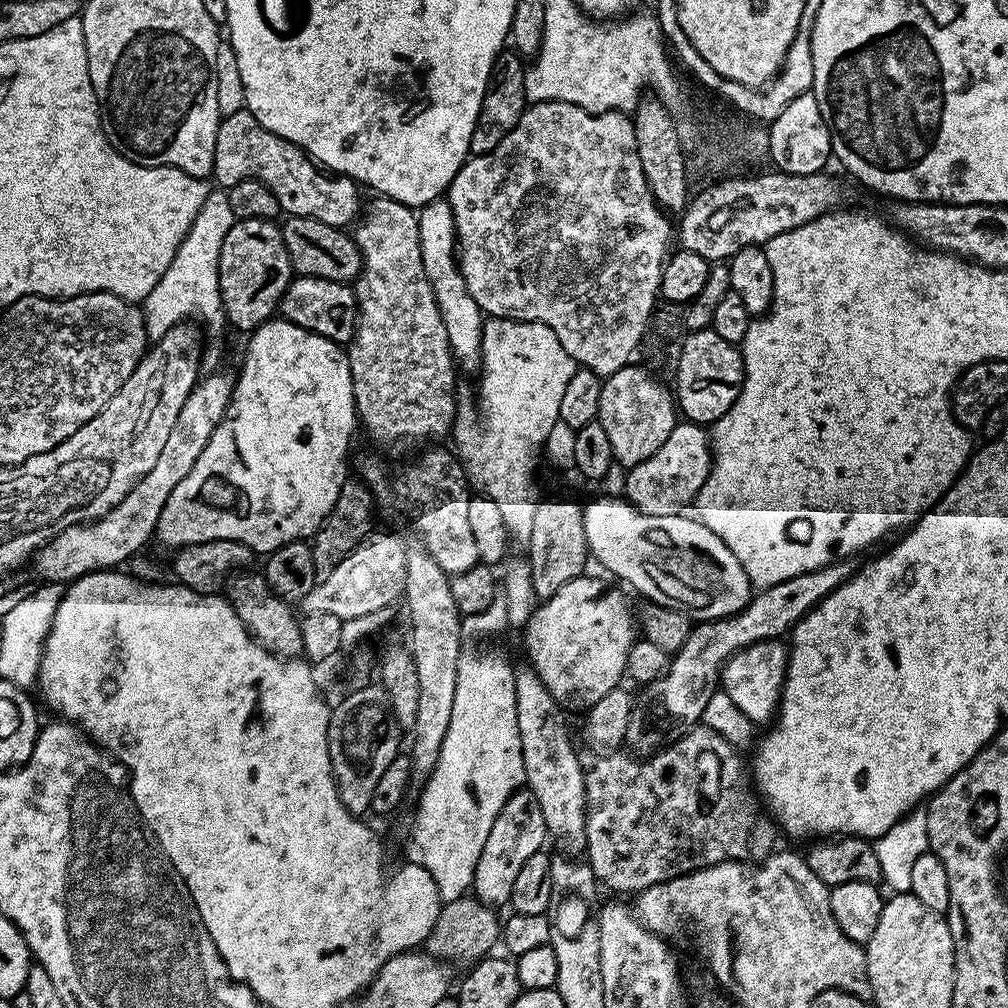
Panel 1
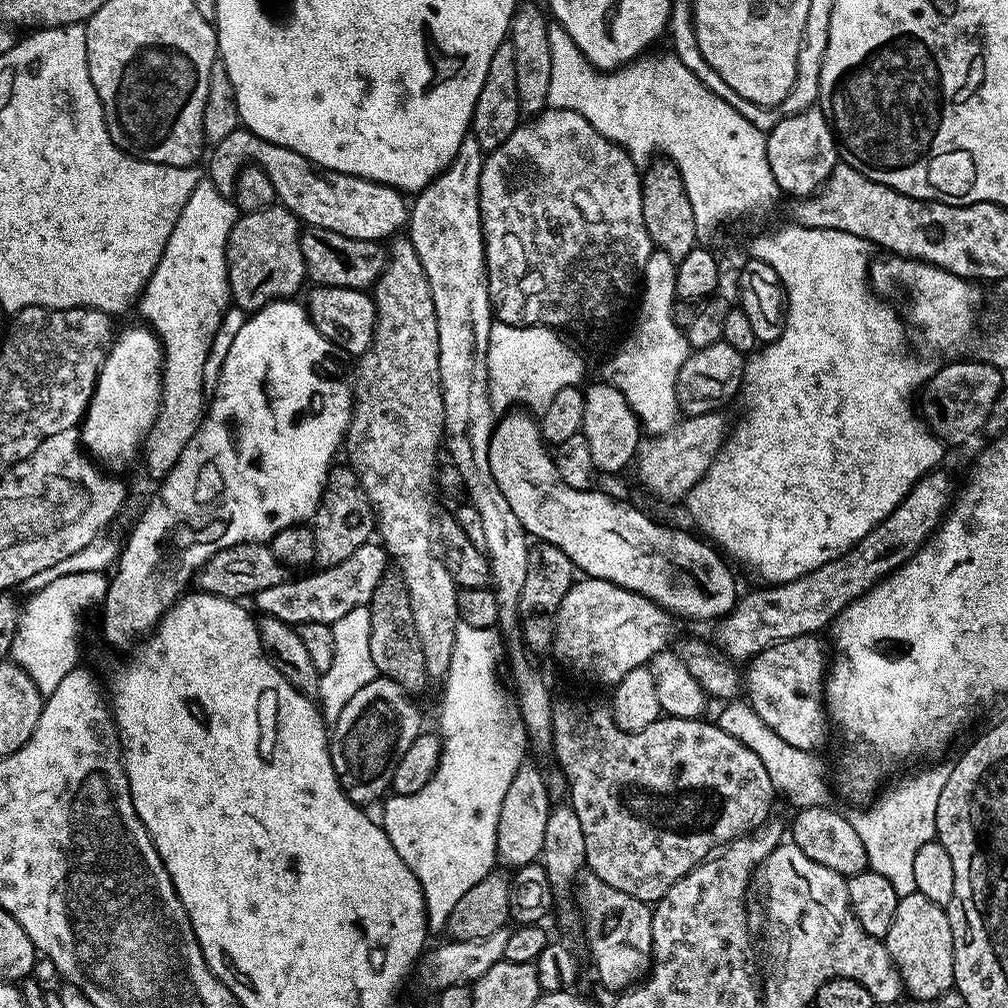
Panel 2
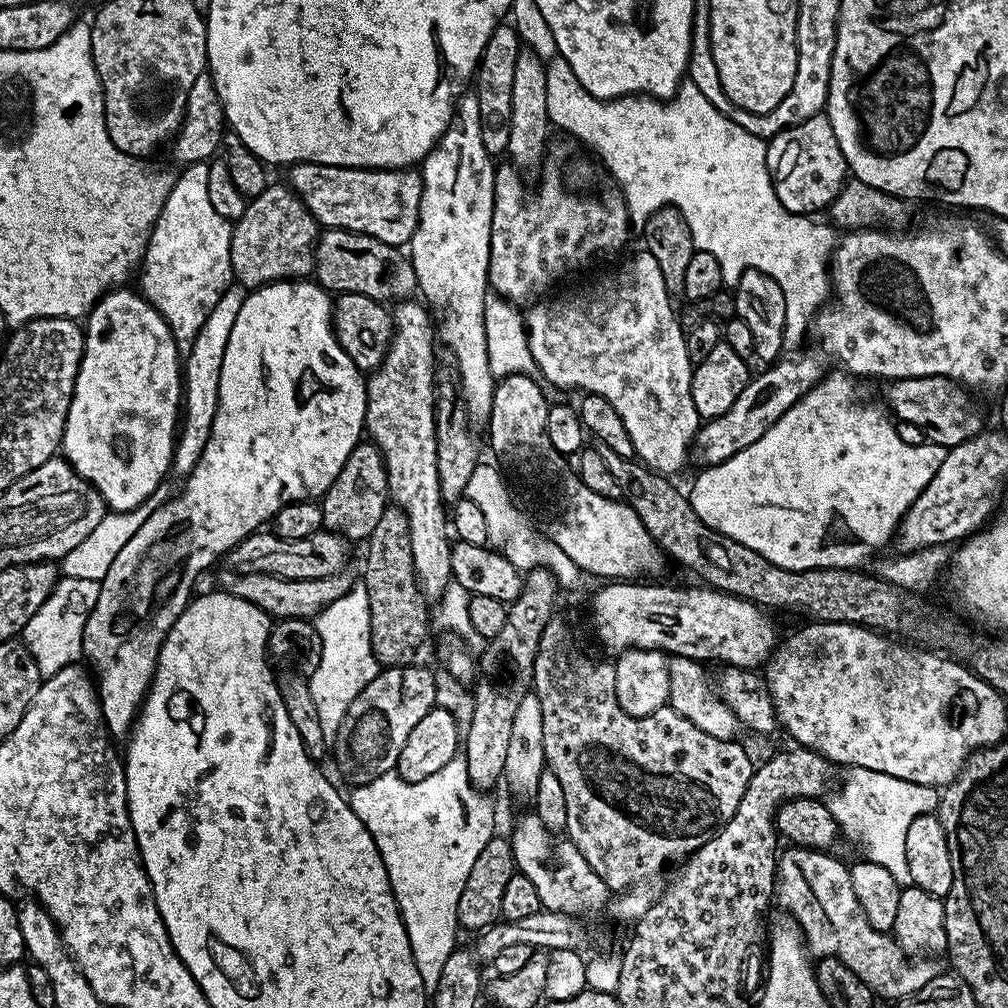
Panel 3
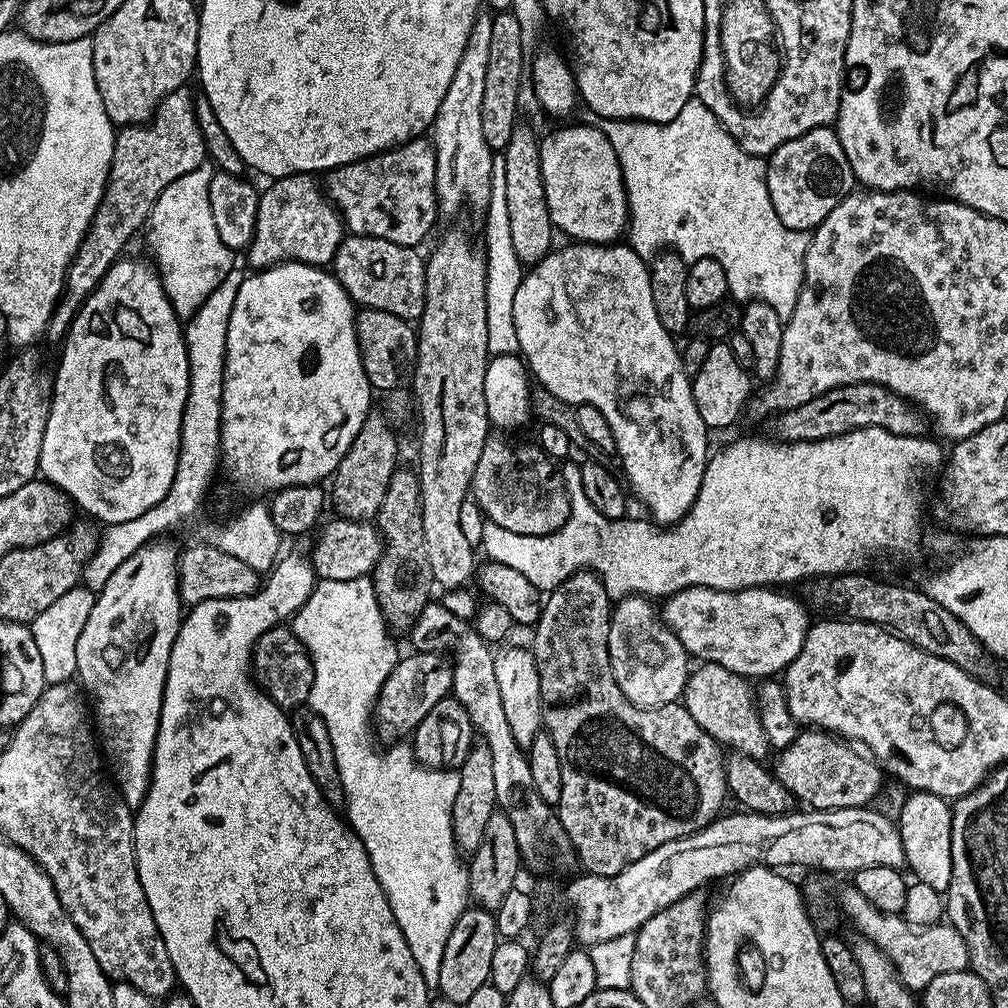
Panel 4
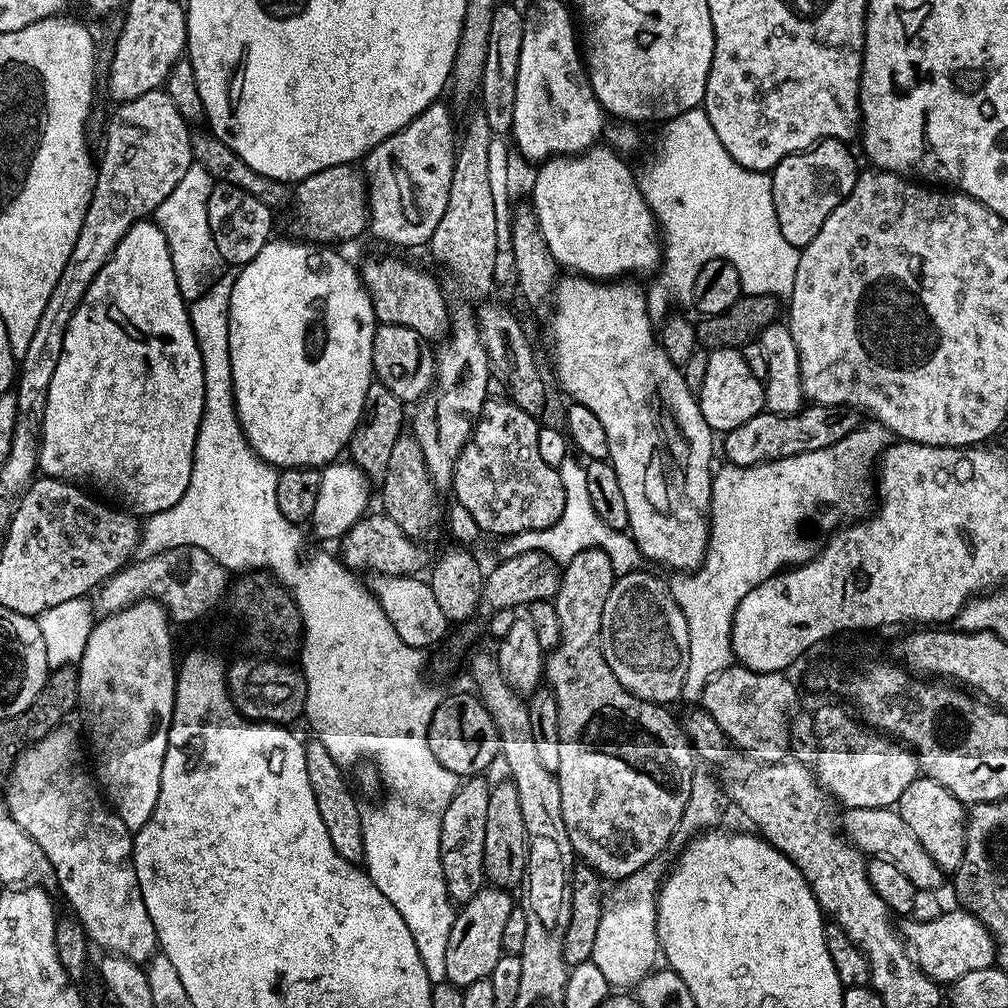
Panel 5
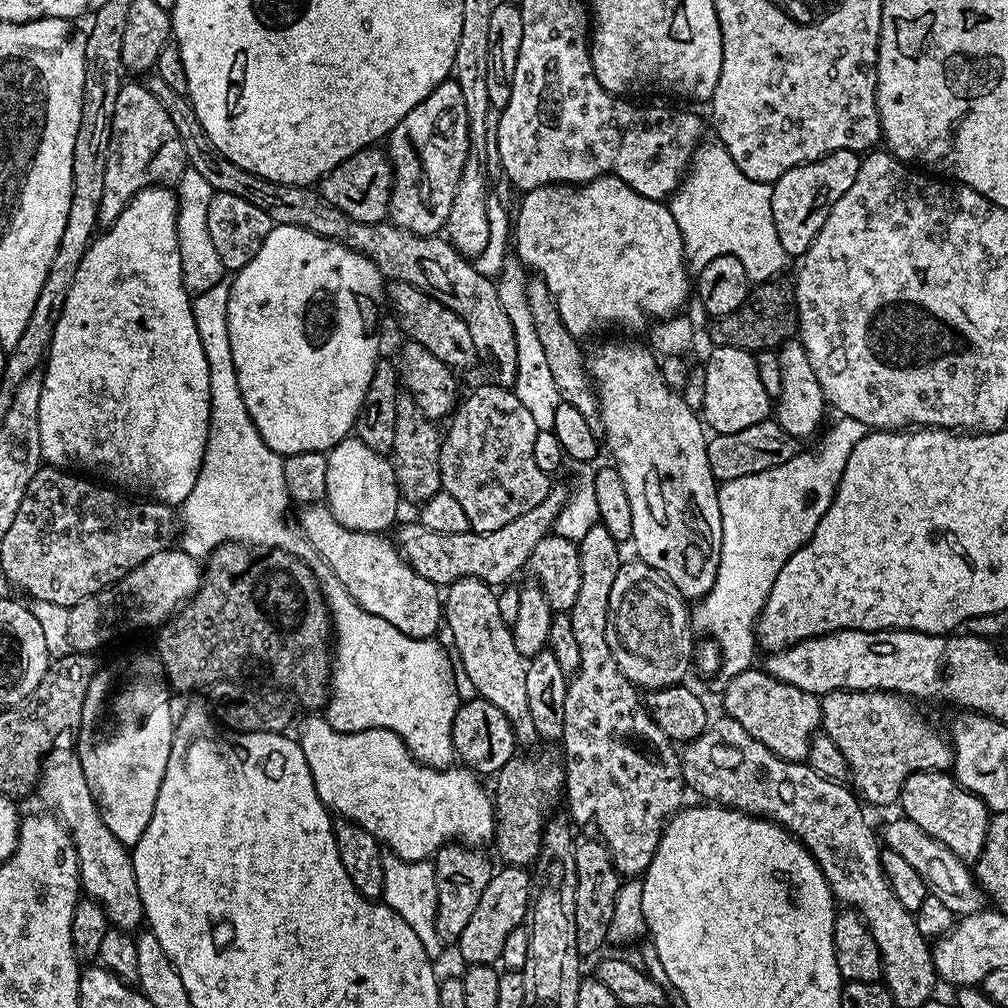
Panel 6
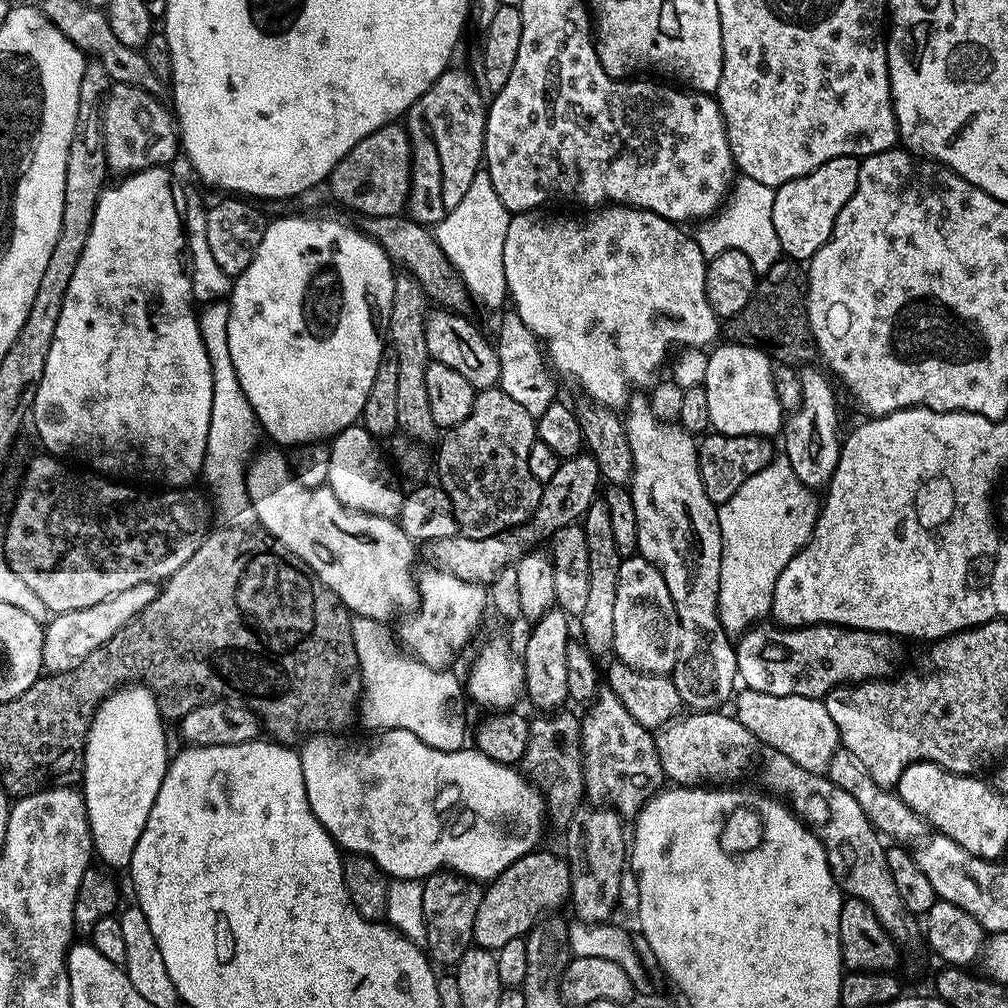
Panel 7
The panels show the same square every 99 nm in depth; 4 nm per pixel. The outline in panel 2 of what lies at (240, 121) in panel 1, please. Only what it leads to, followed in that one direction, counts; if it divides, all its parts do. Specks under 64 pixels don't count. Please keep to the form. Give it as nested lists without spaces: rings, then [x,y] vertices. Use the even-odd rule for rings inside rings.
[[[246,127],[235,128],[226,134],[226,138],[222,138],[222,142],[218,142],[211,152],[207,157],[206,176],[222,195],[231,197],[237,174],[244,169],[245,164],[256,164],[266,170],[266,175],[270,177],[277,201],[289,208],[296,219],[309,228],[334,230],[334,234],[346,234],[346,238],[384,242],[395,237],[407,225],[410,204],[405,193],[397,188],[376,184],[361,176],[320,168],[286,146],[258,138],[258,134]]]

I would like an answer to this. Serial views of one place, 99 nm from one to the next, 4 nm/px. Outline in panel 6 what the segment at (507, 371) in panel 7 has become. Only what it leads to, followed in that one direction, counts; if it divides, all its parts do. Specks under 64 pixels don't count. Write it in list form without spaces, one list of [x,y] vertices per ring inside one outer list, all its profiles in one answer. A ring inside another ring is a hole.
[[[510,250],[503,258],[503,268],[495,281],[498,298],[509,315],[511,326],[514,327],[515,346],[518,349],[518,370],[512,389],[522,402],[522,406],[533,415],[537,431],[548,432],[554,426],[555,411],[561,402],[558,390],[555,389],[554,378],[551,377],[550,366],[547,365],[546,354],[543,353],[542,342],[535,331],[534,318],[531,317],[530,304],[526,297],[529,279],[524,264],[516,256],[515,251]]]

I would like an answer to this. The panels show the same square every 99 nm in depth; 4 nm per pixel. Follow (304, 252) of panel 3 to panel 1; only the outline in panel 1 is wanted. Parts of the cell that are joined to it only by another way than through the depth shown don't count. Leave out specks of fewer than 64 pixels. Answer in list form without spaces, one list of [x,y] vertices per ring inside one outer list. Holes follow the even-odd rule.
[[[236,220],[222,241],[218,257],[218,290],[229,325],[251,333],[277,315],[280,299],[294,278],[290,254],[286,254],[283,227],[276,220]]]

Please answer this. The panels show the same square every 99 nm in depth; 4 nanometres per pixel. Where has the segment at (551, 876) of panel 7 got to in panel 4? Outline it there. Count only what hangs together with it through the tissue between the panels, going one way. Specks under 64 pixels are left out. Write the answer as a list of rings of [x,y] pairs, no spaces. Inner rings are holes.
[[[479,906],[465,908],[458,922],[454,922],[454,930],[450,930],[450,938],[446,942],[446,954],[442,954],[442,966],[438,974],[439,995],[458,1006],[467,1005],[468,1000],[474,998],[474,990],[489,983],[497,943],[495,915]]]

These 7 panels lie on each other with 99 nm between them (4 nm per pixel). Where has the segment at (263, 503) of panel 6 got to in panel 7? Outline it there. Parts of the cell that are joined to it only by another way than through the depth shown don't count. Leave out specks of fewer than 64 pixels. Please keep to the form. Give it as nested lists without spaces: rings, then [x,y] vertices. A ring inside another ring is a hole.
[[[223,300],[205,305],[199,311],[197,320],[203,345],[206,346],[207,357],[211,362],[211,378],[214,381],[202,480],[208,483],[207,491],[210,496],[212,491],[214,512],[215,515],[216,512],[220,515],[219,523],[223,527],[252,528],[256,524],[256,515],[246,490],[246,469],[257,451],[256,436],[259,437],[260,427],[230,357],[229,303]]]

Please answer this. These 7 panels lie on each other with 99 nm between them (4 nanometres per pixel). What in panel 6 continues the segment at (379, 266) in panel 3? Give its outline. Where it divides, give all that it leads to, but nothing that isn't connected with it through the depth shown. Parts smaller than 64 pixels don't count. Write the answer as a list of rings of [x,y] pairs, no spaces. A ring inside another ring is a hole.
[[[399,282],[387,285],[386,300],[390,308],[392,304],[396,320],[411,343],[421,344],[423,348],[430,350],[430,354],[434,354],[434,358],[453,370],[468,368],[477,363],[474,338],[470,338],[470,329],[458,314],[454,314],[454,310],[442,306],[442,302],[438,302],[433,296],[427,296],[422,290]]]

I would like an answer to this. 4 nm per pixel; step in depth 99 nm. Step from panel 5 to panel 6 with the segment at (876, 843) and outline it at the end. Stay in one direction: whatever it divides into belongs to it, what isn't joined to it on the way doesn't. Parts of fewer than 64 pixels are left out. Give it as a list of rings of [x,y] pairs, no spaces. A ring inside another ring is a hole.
[[[906,818],[899,819],[892,820],[885,826],[884,836],[882,832],[883,847],[894,850],[894,854],[903,858],[912,869],[918,870],[918,874],[922,874],[922,882],[926,882],[930,895],[939,898],[945,904],[946,910],[950,910],[957,917],[981,911],[982,891],[977,884],[973,869],[959,860],[949,848],[930,838],[930,834],[922,830],[922,826],[914,826],[914,822]]]

